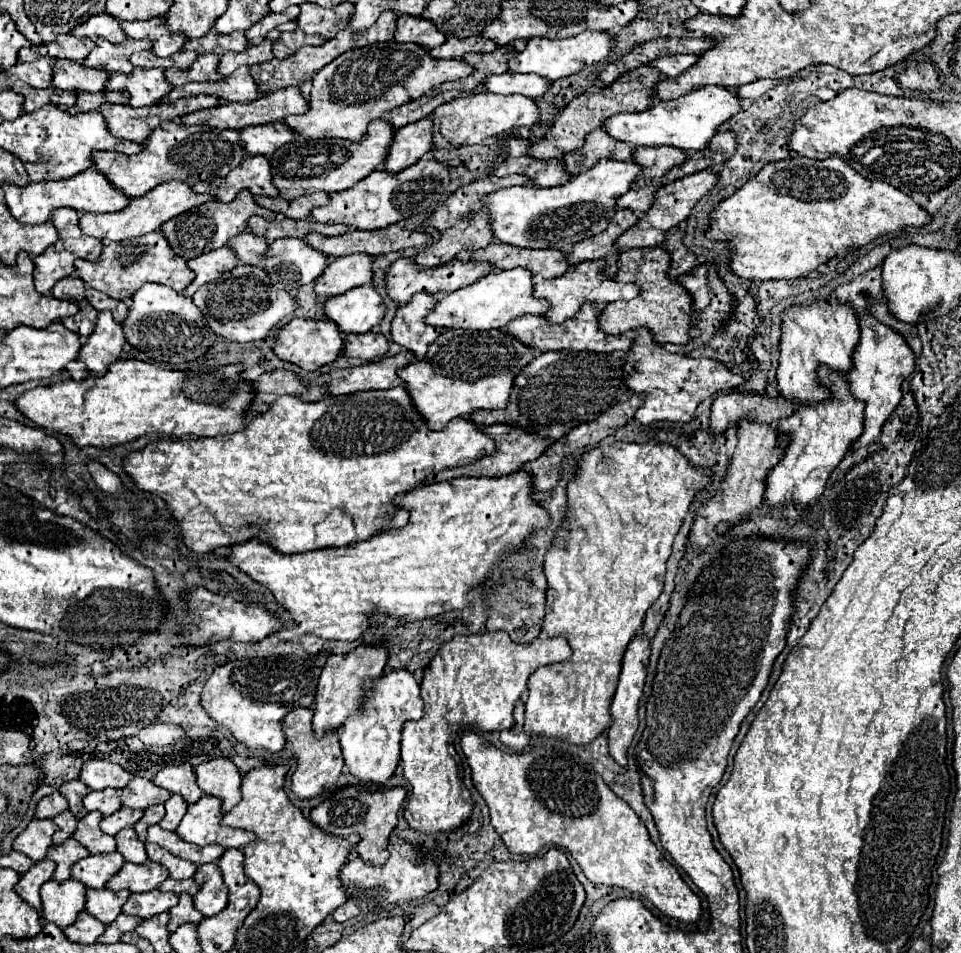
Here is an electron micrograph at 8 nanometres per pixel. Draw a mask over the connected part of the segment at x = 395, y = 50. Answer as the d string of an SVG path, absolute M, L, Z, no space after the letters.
M394 40L370 44L344 52L326 64L312 78L310 110L302 116L288 116L282 122L304 138L360 140L366 134L368 124L376 118L382 118L384 112L390 112L410 100L424 96L434 86L466 78L468 74L472 74L472 68L466 62L436 60L426 52L426 48L418 44L398 44Z

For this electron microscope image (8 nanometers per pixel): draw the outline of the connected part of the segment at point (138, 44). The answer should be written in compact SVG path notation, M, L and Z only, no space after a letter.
M96 38L94 42L96 42L96 46L82 60L82 66L84 68L102 68L106 72L130 74L132 68L134 68L130 64L130 54L134 54L138 50L152 50L152 42L150 40L126 38L122 44L110 44L104 38Z

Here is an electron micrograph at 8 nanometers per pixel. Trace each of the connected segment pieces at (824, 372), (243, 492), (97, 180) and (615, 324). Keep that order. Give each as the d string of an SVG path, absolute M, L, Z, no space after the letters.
M818 368L818 380L822 380L822 384L834 392L834 400L826 400L826 404L802 404L792 416L780 420L778 432L788 434L790 444L786 446L782 460L768 474L768 488L764 494L764 502L768 506L788 504L790 500L800 504L818 502L830 472L846 456L850 444L862 434L864 404L852 396L846 376L830 372L830 368Z
M390 388L390 390L370 390L370 392L356 392L356 394L346 394L346 396L326 396L320 402L306 404L294 396L278 396L276 402L262 414L254 416L242 432L234 434L224 434L224 436L214 436L214 438L182 438L182 440L156 440L146 444L138 452L130 452L122 458L122 466L126 474L134 480L138 490L154 494L166 502L168 508L168 520L180 528L182 542L188 546L188 550L196 554L212 552L220 546L230 546L238 544L244 540L250 540L256 536L256 524L258 522L258 534L262 540L270 542L276 550L284 554L296 554L296 552L310 552L310 550L320 550L320 548L330 548L330 546L348 546L360 540L366 540L382 530L388 528L402 528L408 522L408 512L402 508L394 506L396 494L408 492L422 484L428 474L436 474L440 470L448 470L454 466L466 466L476 462L482 456L488 456L494 452L494 440L486 436L476 424L464 418L454 418L452 422L446 424L442 430L430 430L426 428L424 420L418 416L416 408L412 406L412 400L404 388Z
M88 168L86 172L80 172L78 176L66 178L66 180L48 180L42 184L2 184L4 202L10 210L10 214L22 222L22 224L42 224L50 220L52 210L56 208L72 208L76 212L118 212L128 206L128 198L116 190L96 168Z
M656 246L656 248L640 248L640 250L622 250L618 258L618 272L614 280L638 284L640 294L630 302L612 302L600 312L598 328L606 334L624 334L632 328L648 328L654 334L654 340L660 344L686 344L690 340L688 332L692 328L692 296L672 278L668 278L670 268L670 254Z

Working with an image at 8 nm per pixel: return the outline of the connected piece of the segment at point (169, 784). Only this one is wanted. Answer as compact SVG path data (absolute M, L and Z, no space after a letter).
M178 764L178 766L166 766L160 770L154 778L154 784L160 788L166 788L172 794L180 794L188 804L194 804L202 798L202 790L196 784L196 776L190 764Z

